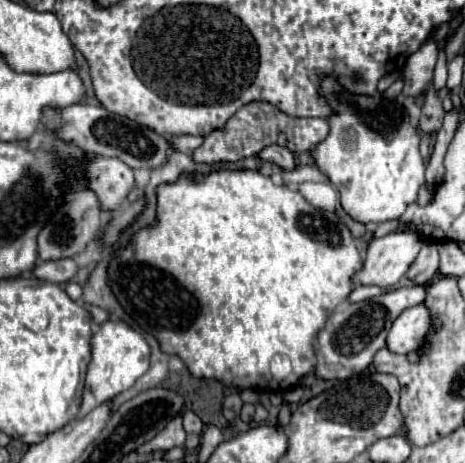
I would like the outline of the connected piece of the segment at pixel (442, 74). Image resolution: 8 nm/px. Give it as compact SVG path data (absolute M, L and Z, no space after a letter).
M438 42L438 46L440 46L440 58L438 58L438 64L436 64L436 70L434 70L434 80L432 80L432 84L434 84L434 90L436 92L440 92L444 86L446 86L446 56L444 56L444 42Z

